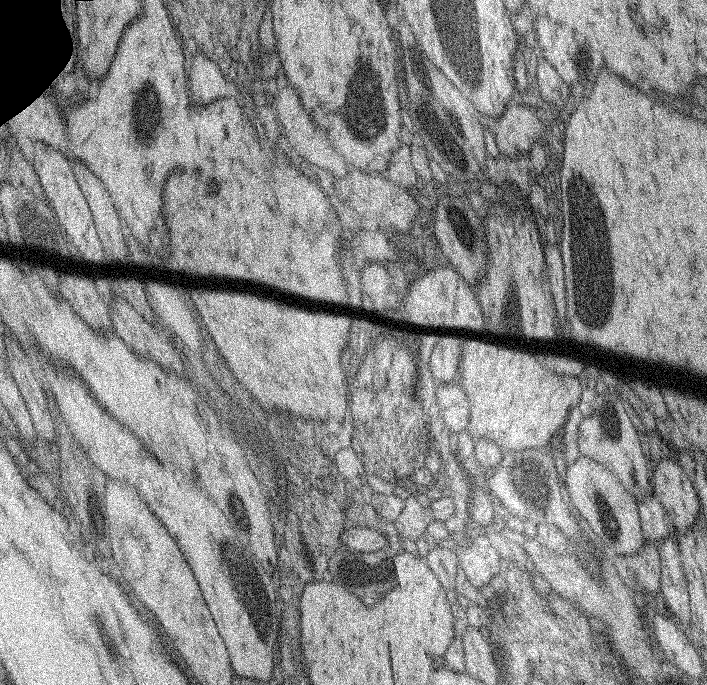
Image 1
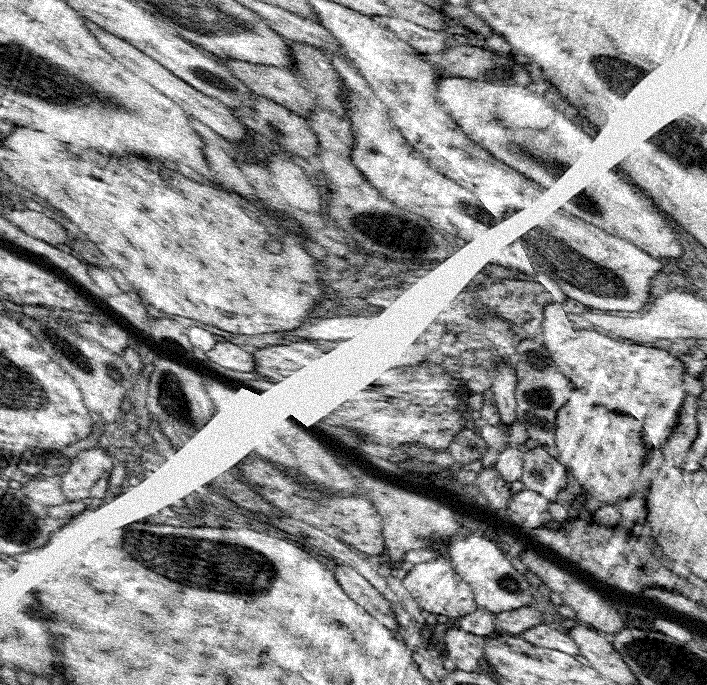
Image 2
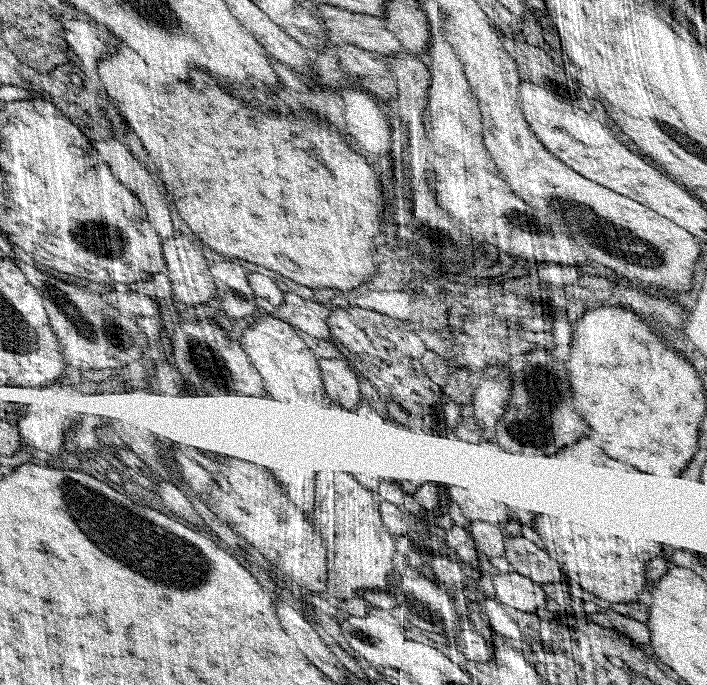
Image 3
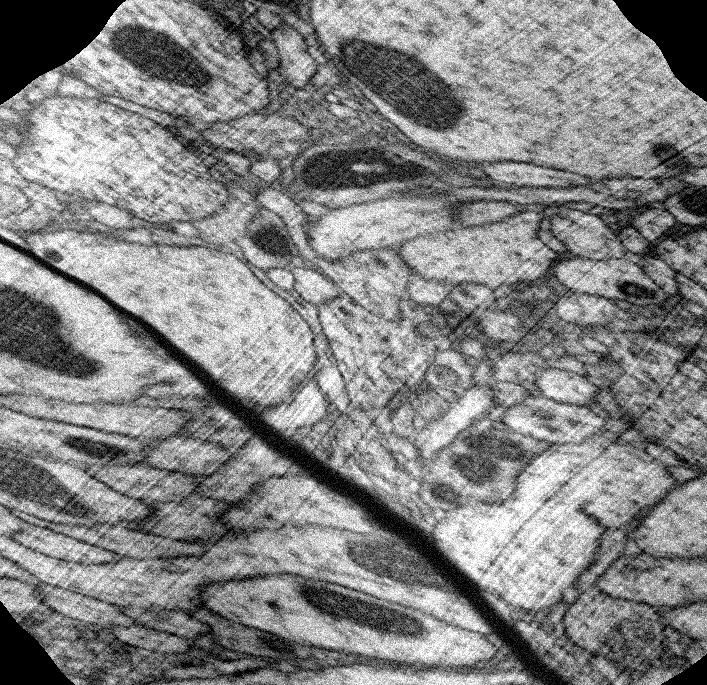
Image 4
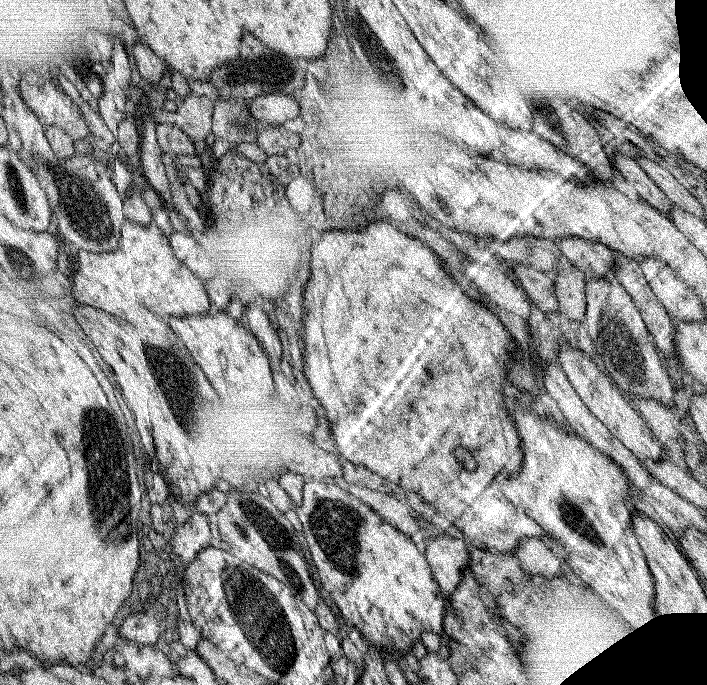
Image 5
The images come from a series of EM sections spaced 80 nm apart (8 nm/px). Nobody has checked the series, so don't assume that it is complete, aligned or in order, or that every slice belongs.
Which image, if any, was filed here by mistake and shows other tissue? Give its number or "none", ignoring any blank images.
none

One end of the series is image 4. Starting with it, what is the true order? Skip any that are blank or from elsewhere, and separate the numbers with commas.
4, 2, 3, 1, 5

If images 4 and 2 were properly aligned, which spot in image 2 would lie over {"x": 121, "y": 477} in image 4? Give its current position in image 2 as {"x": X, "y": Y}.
{"x": 260, "y": 79}

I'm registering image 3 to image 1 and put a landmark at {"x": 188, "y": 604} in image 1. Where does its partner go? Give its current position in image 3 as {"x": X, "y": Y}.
{"x": 631, "y": 184}

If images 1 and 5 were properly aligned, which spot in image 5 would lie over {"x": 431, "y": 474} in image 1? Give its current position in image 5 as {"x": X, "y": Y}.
{"x": 191, "y": 186}

